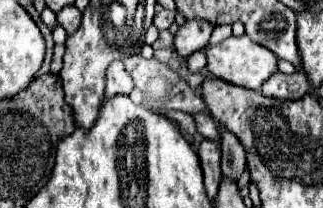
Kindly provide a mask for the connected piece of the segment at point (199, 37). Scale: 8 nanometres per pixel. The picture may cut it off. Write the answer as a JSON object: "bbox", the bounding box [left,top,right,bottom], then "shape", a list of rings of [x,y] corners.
{"bbox":[175,20,213,58],"shape":[[[187,20],[175,34],[175,52],[183,58],[191,56],[209,44],[211,32],[213,26],[209,26],[205,20]]]}

